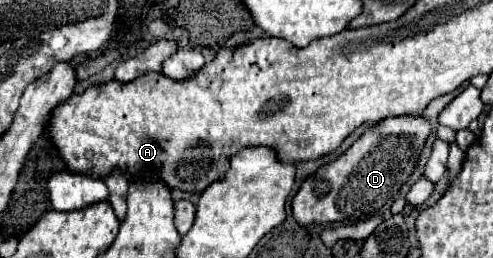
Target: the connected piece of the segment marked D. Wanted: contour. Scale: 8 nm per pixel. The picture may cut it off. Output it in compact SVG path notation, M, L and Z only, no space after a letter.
M388 117L374 127L368 127L352 147L336 161L320 167L310 175L292 199L292 215L300 225L348 221L360 223L384 211L410 179L416 169L416 159L430 133L430 123L424 117Z

